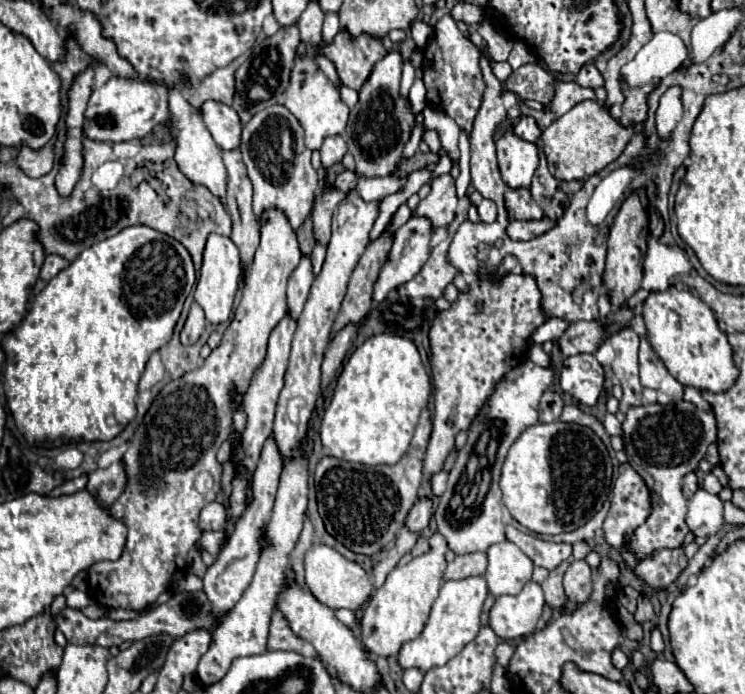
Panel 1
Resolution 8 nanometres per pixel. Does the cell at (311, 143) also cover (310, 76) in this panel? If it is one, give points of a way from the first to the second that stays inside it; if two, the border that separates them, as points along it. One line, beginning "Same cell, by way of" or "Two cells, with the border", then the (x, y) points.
Same cell, by way of (314, 141)

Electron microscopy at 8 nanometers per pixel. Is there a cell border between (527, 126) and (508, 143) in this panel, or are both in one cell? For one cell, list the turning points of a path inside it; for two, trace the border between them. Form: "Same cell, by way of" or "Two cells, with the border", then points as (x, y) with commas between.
Two cells, with the border (513, 128), (513, 130), (517, 133), (517, 136), (520, 136), (521, 138), (523, 138), (523, 140), (528, 140), (529, 142), (536, 143)

